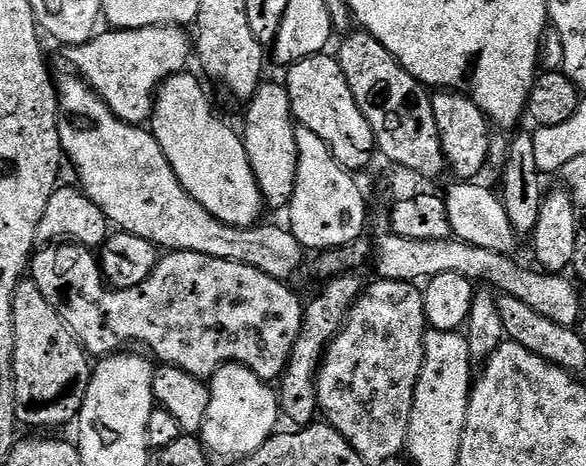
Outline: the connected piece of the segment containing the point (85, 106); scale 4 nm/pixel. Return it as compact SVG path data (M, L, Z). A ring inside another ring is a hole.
M76 73L68 74L62 79L58 78L55 83L61 149L68 166L70 163L77 170L76 182L80 190L84 191L87 197L91 197L91 201L95 201L99 209L103 209L114 228L131 233L135 237L143 237L143 241L151 241L158 249L164 249L166 252L190 251L207 253L207 257L234 259L243 265L259 269L259 273L267 273L267 277L275 277L284 283L293 281L297 270L305 263L307 251L288 226L276 227L273 223L262 222L251 227L232 227L207 213L207 209L203 209L203 205L199 205L199 201L195 201L195 197L191 197L187 189L183 189L179 177L175 177L175 169L171 169L163 149L159 149L159 141L155 141L152 130L136 123L125 123L101 100L101 96L82 76Z

